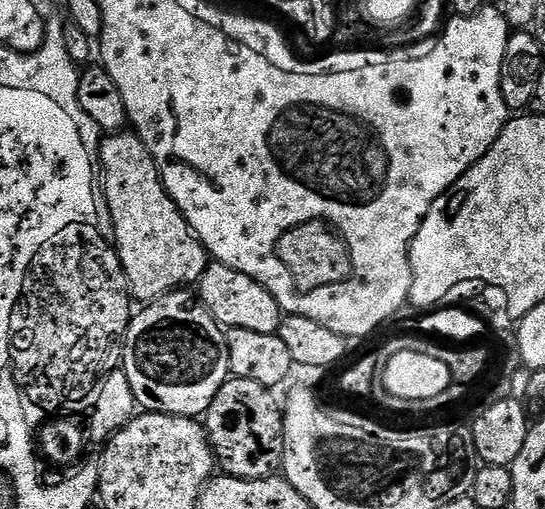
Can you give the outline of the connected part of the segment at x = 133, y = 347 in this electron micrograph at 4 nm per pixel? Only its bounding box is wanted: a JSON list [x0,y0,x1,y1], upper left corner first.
[122,290,230,418]

